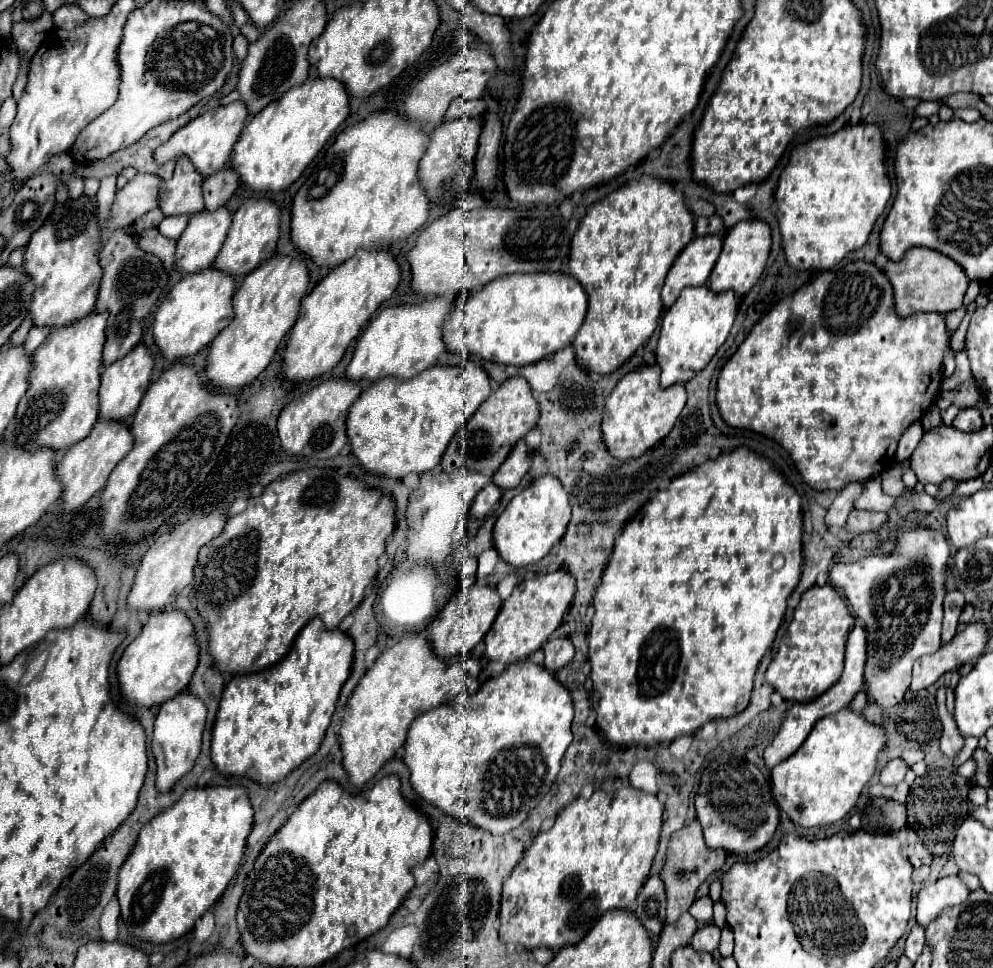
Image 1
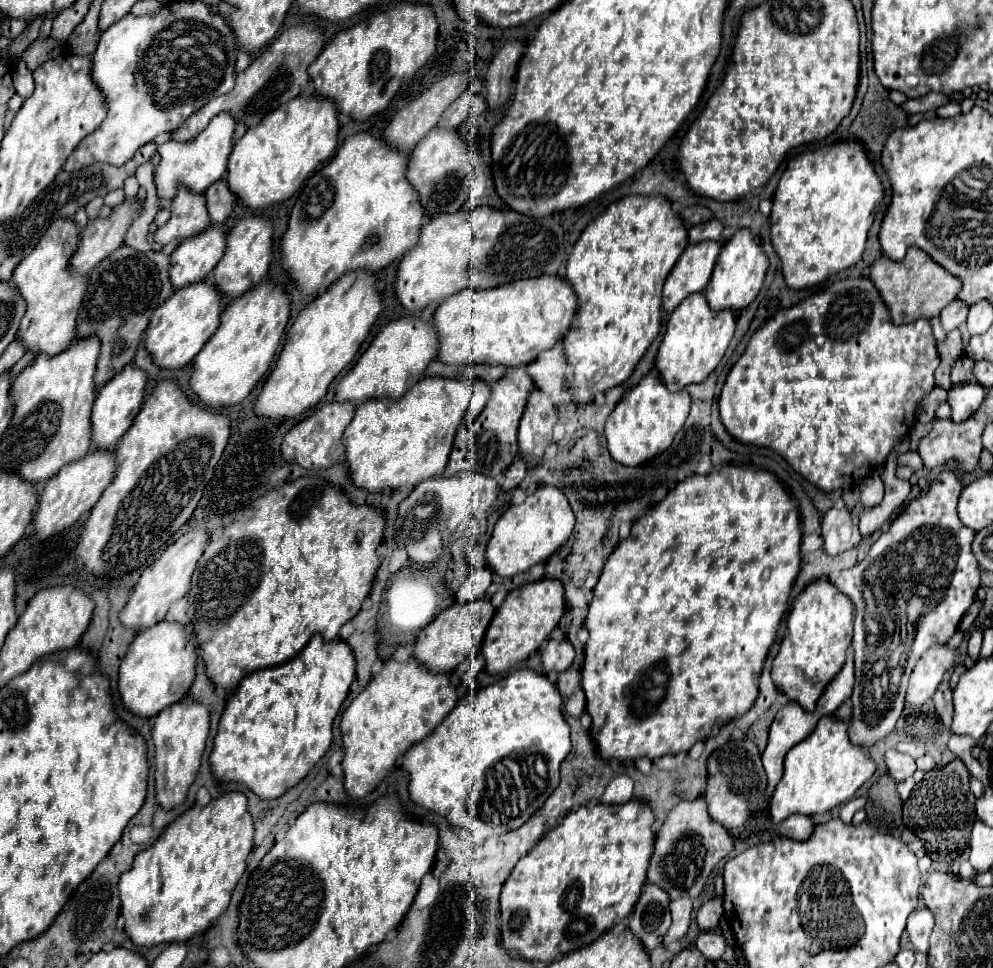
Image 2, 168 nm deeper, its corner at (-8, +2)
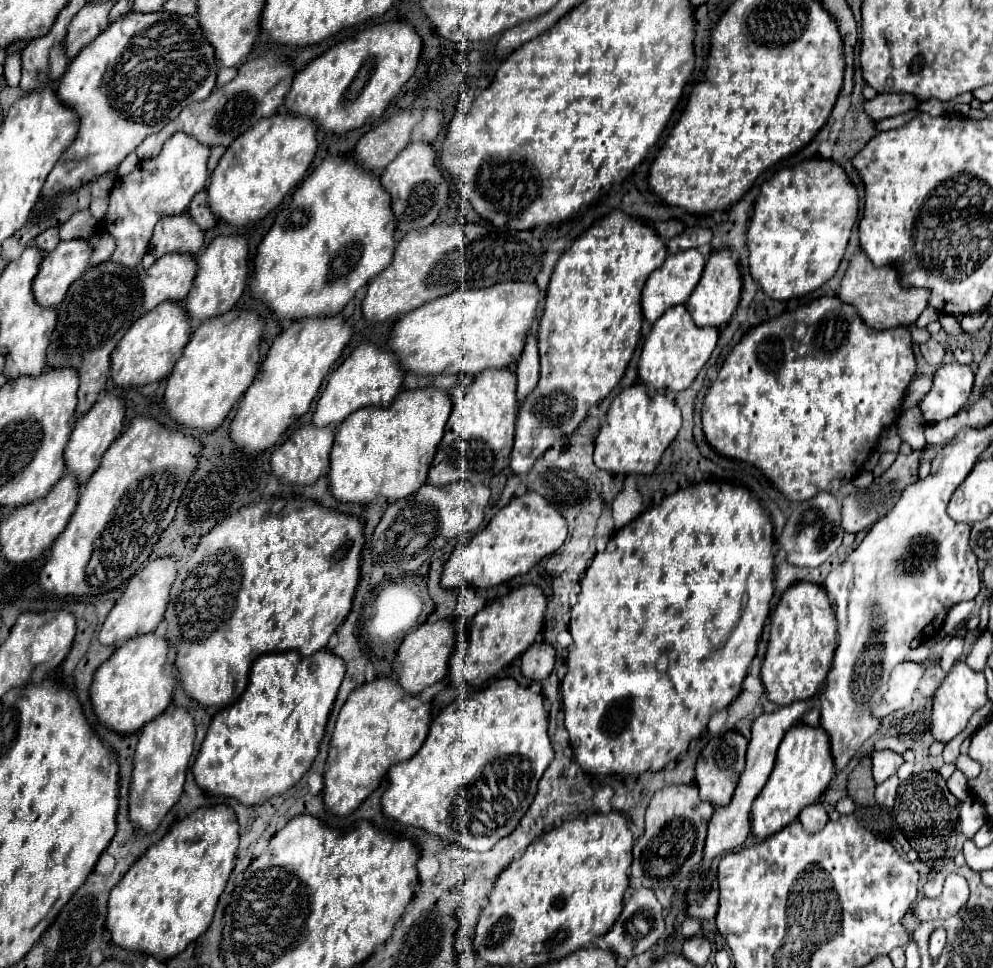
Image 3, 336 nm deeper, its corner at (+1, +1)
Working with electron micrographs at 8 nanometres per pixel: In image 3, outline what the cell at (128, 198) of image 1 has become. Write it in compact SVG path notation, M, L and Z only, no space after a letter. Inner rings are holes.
M85 239L61 241L39 265L33 295L41 307L57 307L67 289L89 267L91 247Z

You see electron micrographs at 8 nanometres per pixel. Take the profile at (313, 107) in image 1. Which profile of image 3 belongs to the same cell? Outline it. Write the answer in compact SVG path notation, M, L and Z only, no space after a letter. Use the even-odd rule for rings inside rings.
M289 113L261 119L251 131L239 135L239 139L227 147L209 179L207 201L215 217L229 225L243 227L269 215L307 173L317 151L315 135L317 127L311 119Z

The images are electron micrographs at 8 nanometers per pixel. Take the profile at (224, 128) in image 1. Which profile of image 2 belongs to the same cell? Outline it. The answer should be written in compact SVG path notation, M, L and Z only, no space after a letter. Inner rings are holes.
M218 114L216 118L210 120L210 124L196 138L190 138L184 142L172 140L172 142L158 146L158 154L162 158L158 172L156 172L158 196L168 198L168 200L174 198L178 184L190 188L192 192L204 192L210 184L224 178L228 156L232 150L234 132L236 132L236 120L232 118L232 114Z

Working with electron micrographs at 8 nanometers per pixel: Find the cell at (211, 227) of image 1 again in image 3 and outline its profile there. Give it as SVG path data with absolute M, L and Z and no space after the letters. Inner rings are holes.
M163 255L141 277L143 307L155 309L163 301L183 301L197 273L197 259L189 255Z

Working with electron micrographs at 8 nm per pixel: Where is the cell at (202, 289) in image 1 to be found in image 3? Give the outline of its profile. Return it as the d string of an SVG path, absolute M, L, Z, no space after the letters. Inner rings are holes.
M165 301L147 315L139 317L111 353L111 379L115 387L143 387L147 383L165 379L171 373L175 361L181 357L185 345L189 343L189 337L191 323L187 321L187 313L183 311L181 303Z

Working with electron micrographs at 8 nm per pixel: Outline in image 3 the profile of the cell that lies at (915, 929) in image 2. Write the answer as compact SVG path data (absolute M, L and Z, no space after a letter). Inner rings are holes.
M951 875L945 881L943 895L937 899L923 897L917 901L913 909L913 917L917 923L931 921L931 919L949 919L953 917L969 899L969 885L961 875Z

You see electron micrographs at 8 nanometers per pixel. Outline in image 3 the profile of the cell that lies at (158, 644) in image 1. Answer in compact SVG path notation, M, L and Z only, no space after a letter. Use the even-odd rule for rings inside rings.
M149 633L129 639L115 649L115 653L95 671L89 697L99 723L119 735L131 735L141 731L143 723L149 723L169 707L173 687L175 673L169 661L167 641Z

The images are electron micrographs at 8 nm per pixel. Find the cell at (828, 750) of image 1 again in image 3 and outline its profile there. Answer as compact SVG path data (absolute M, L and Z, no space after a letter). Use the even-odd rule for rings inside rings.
M793 725L777 749L775 767L769 781L751 807L751 835L757 837L757 841L763 841L775 835L775 831L787 827L787 823L793 823L803 807L815 803L829 789L833 777L835 765L829 749L829 737L819 731L819 727Z

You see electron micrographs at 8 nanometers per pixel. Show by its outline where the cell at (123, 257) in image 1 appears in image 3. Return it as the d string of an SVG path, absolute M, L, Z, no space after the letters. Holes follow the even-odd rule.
M103 263L103 267L89 267L83 277L69 287L67 297L59 305L57 325L51 333L51 343L47 347L47 367L77 369L77 419L81 419L95 405L101 391L105 389L111 369L111 351L125 335L125 331L139 319L141 303L143 291L137 271L121 267L117 263Z

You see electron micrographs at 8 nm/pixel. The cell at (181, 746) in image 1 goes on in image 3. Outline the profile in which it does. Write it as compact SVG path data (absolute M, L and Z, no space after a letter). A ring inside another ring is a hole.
M169 707L165 713L149 721L139 733L139 745L135 749L131 787L129 787L129 819L135 829L153 833L167 811L179 801L185 783L185 765L193 755L195 725L187 709Z

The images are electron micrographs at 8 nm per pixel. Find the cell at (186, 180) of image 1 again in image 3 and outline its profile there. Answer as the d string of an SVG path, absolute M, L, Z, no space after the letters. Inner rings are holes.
M187 213L163 217L155 227L149 247L157 259L167 253L189 253L197 257L203 247L203 231Z

